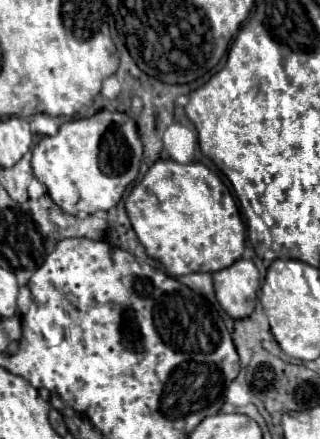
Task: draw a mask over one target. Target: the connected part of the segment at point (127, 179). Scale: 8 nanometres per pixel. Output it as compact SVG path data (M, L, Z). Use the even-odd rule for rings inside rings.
M102 109L92 117L64 123L54 137L44 137L32 149L32 171L48 187L48 195L64 213L90 215L120 203L126 187L138 175L140 159L142 141L134 121L126 113Z

